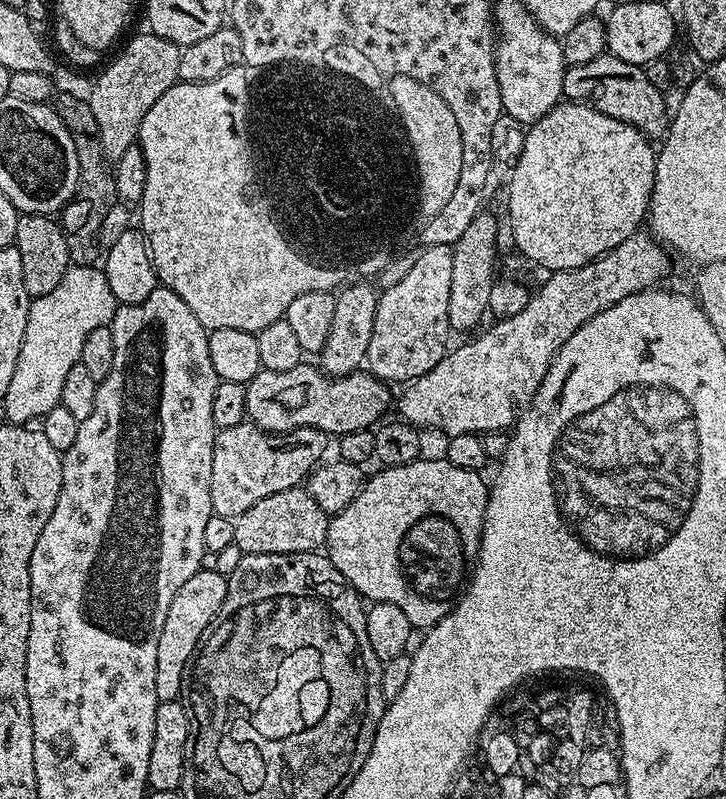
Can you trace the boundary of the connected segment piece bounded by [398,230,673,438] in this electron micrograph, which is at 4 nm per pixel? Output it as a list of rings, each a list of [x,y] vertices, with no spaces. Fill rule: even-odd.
[[[641,230],[630,234],[626,242],[618,242],[614,250],[603,252],[586,266],[551,273],[547,277],[549,280],[540,289],[532,292],[530,302],[526,302],[526,307],[520,313],[514,314],[514,318],[492,322],[477,340],[472,340],[461,348],[453,347],[440,359],[438,366],[434,366],[434,370],[411,381],[401,391],[405,391],[401,396],[399,393],[399,415],[421,430],[437,428],[438,431],[445,432],[445,437],[448,438],[471,432],[483,434],[511,429],[522,411],[522,406],[527,405],[538,386],[542,386],[542,378],[546,378],[546,370],[550,370],[550,362],[556,357],[566,338],[570,338],[570,334],[574,334],[578,326],[594,318],[594,314],[610,310],[614,302],[622,302],[622,298],[630,298],[630,294],[638,294],[664,282],[672,268],[671,259],[673,257],[665,245],[655,236]]]

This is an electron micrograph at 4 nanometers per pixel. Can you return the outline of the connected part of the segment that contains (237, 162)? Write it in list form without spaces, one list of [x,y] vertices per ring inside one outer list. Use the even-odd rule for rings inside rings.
[[[233,68],[226,70],[214,82],[202,82],[201,84],[185,84],[177,82],[154,106],[150,106],[146,118],[142,118],[142,126],[138,137],[138,145],[145,155],[146,182],[145,193],[138,203],[138,224],[148,241],[148,253],[152,256],[152,265],[156,271],[156,279],[163,287],[174,290],[186,306],[190,306],[194,318],[202,322],[206,330],[214,328],[229,328],[230,330],[246,330],[247,332],[261,332],[266,326],[284,319],[284,312],[298,298],[298,294],[310,294],[310,290],[322,290],[330,292],[339,289],[342,284],[341,273],[333,269],[330,272],[320,272],[320,268],[313,268],[307,272],[302,261],[297,256],[292,256],[292,251],[284,248],[284,240],[275,236],[274,230],[270,230],[268,216],[263,216],[260,204],[252,201],[252,188],[250,187],[250,166],[246,162],[246,146],[244,144],[244,72],[235,72]]]

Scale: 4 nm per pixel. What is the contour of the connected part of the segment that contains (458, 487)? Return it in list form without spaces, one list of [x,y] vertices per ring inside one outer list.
[[[421,458],[393,468],[384,466],[365,479],[360,492],[328,522],[326,555],[355,592],[365,601],[398,606],[412,627],[433,628],[450,614],[466,577],[480,554],[480,539],[488,505],[489,485],[480,472],[462,470],[447,458]]]

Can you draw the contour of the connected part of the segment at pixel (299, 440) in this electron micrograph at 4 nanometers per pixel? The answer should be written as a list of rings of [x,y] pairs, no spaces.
[[[251,422],[217,431],[214,458],[210,462],[210,502],[215,515],[235,521],[250,506],[282,490],[303,485],[313,468],[325,459],[328,433],[317,428],[299,428],[289,432],[263,432]]]

